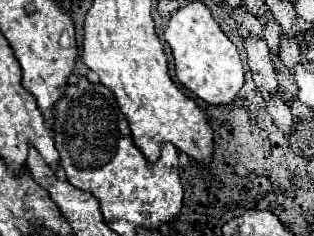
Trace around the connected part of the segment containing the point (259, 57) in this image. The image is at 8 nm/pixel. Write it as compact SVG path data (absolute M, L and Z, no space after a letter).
M247 35L243 41L245 53L247 53L247 65L253 73L253 81L257 89L263 93L263 97L269 97L271 93L277 91L277 73L273 71L269 47L265 45L263 39Z

